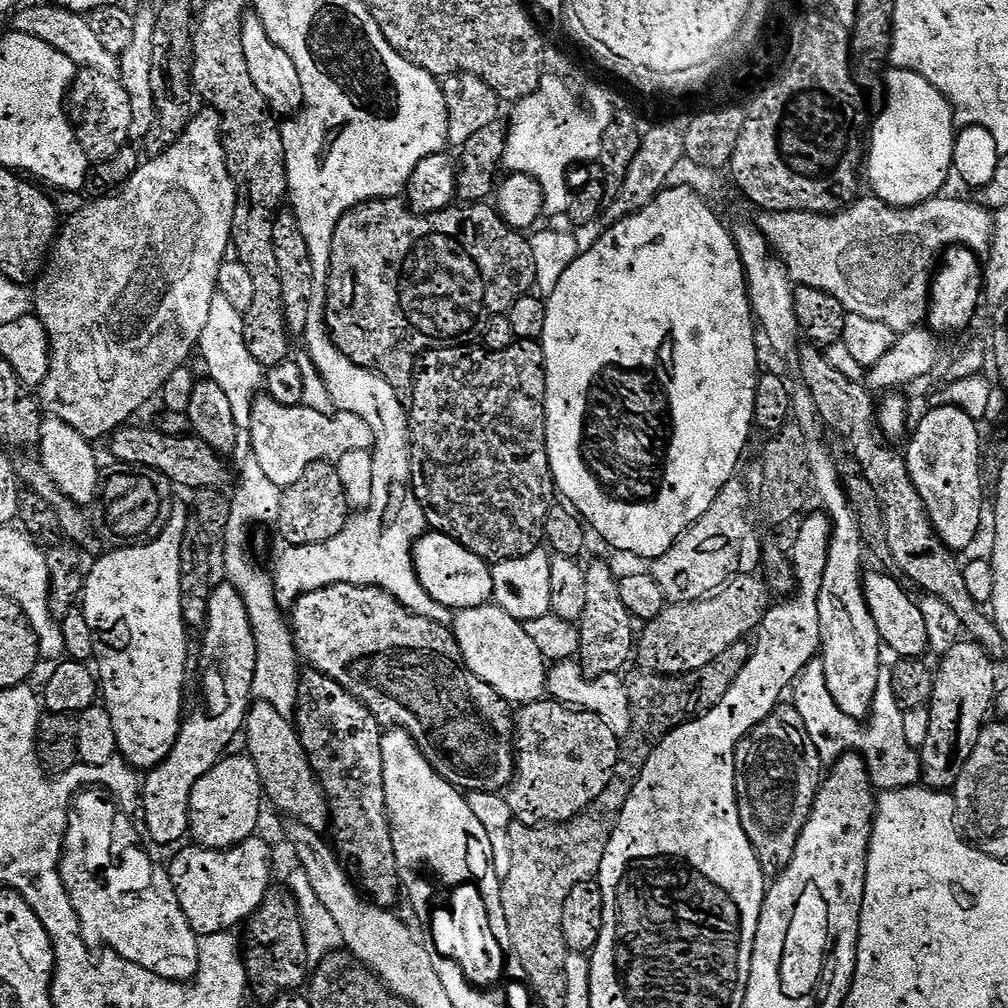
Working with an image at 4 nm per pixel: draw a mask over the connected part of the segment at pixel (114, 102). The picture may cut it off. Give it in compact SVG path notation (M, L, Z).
M86 68L76 73L70 89L70 123L76 131L76 140L89 161L105 160L129 143L130 99L116 76L107 76Z

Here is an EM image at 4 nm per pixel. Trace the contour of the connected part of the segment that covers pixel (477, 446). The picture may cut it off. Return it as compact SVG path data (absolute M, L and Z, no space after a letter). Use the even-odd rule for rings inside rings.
M517 340L506 350L490 352L483 346L449 346L434 348L419 357L416 374L412 382L412 406L408 422L408 439L412 446L412 488L418 502L428 519L431 531L441 532L454 538L466 550L478 554L478 558L489 562L513 560L537 551L544 540L544 519L552 509L558 496L558 489L552 471L550 458L546 450L546 370L544 369L544 351L539 342L534 340Z

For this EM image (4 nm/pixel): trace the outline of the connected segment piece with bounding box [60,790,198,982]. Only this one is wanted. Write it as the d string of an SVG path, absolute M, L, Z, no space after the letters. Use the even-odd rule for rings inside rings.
M104 790L81 791L70 805L68 828L64 832L64 855L60 858L60 877L80 920L80 936L93 949L105 948L126 958L126 962L134 962L134 966L142 966L142 970L150 970L150 974L158 974L158 978L191 981L197 972L198 934L182 914L167 871L150 874L142 884L128 888L126 880L134 879L138 871L150 871L152 860L140 849L140 836L123 814L121 805Z

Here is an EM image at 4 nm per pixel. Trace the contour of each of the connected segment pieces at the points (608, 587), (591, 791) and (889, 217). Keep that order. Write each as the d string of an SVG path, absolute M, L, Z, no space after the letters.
M596 560L584 568L586 574L586 610L584 617L578 621L580 630L580 654L578 663L589 677L605 676L611 672L619 673L620 667L634 656L634 617L622 604L619 593L617 574L602 561Z
M551 698L523 705L515 713L514 719L516 774L506 792L513 821L539 828L541 824L565 824L568 820L573 820L594 803L602 790L606 790L620 757L621 737L616 736L614 730L610 730L610 726L602 722L602 718L566 704L559 704Z
M875 198L857 199L840 212L831 214L821 214L818 212L764 212L761 220L758 220L760 233L768 239L768 245L772 247L772 251L780 257L780 261L784 264L788 277L797 285L805 284L811 288L822 290L826 294L830 294L834 298L838 298L838 302L842 302L845 313L862 314L862 318L874 318L874 322L886 322L886 326L890 326L890 330L894 330L898 334L912 331L914 328L921 327L928 318L928 301L932 291L932 278L938 267L938 261L943 253L950 248L963 246L971 248L977 254L984 254L989 251L992 245L993 235L993 213L987 208L981 208L975 202L967 204L964 200L944 200L945 198L933 198L916 204L912 208L892 208L889 204L883 204L882 201Z

